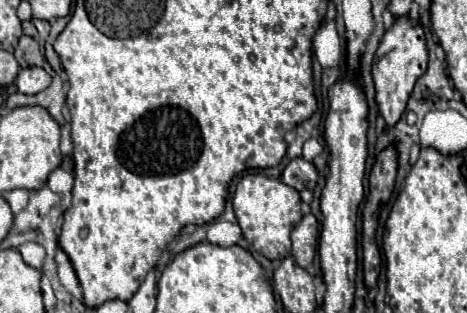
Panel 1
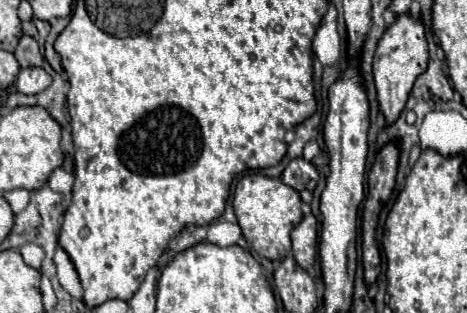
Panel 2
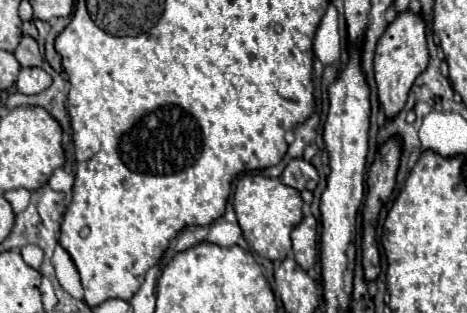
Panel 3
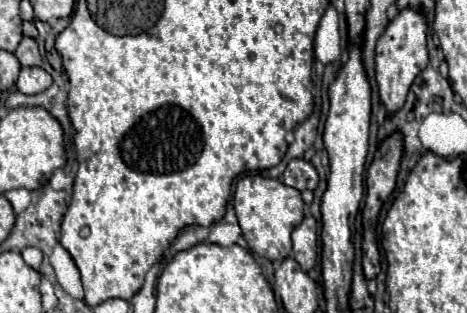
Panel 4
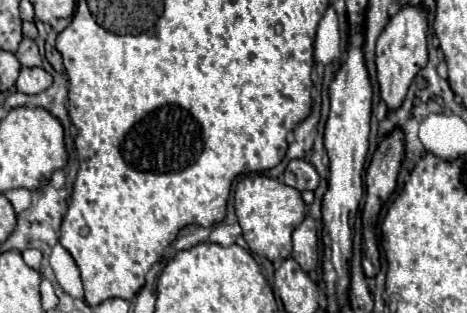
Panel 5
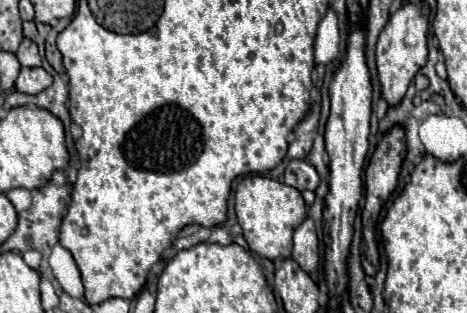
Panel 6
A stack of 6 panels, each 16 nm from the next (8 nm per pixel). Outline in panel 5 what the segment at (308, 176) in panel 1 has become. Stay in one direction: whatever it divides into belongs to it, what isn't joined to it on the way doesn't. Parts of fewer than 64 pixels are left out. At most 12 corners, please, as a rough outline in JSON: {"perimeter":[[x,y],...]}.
{"perimeter":[[290,160],[284,184],[316,190],[320,178],[308,160]]}

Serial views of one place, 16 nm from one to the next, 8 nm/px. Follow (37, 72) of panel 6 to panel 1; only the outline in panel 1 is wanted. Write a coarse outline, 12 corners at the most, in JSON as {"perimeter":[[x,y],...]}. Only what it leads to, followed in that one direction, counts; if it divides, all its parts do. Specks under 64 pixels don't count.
{"perimeter":[[22,68],[16,86],[22,94],[38,94],[52,78],[44,68]]}

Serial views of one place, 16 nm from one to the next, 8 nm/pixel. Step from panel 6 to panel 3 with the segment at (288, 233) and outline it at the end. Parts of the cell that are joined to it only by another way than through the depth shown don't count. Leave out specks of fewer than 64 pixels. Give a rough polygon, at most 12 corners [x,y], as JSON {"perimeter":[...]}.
{"perimeter":[[246,174],[233,206],[248,246],[270,260],[292,252],[304,218],[296,188]]}

